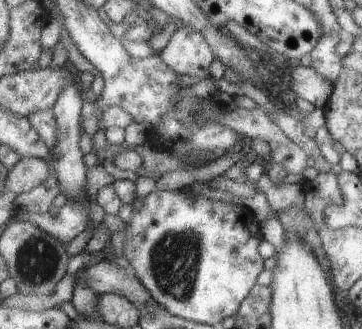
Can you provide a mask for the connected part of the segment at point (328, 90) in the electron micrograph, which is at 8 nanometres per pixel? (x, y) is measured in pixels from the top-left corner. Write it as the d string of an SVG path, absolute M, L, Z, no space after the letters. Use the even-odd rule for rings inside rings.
M311 65L295 67L290 77L296 96L307 100L317 109L323 109L326 102L333 98L332 82L322 77Z

